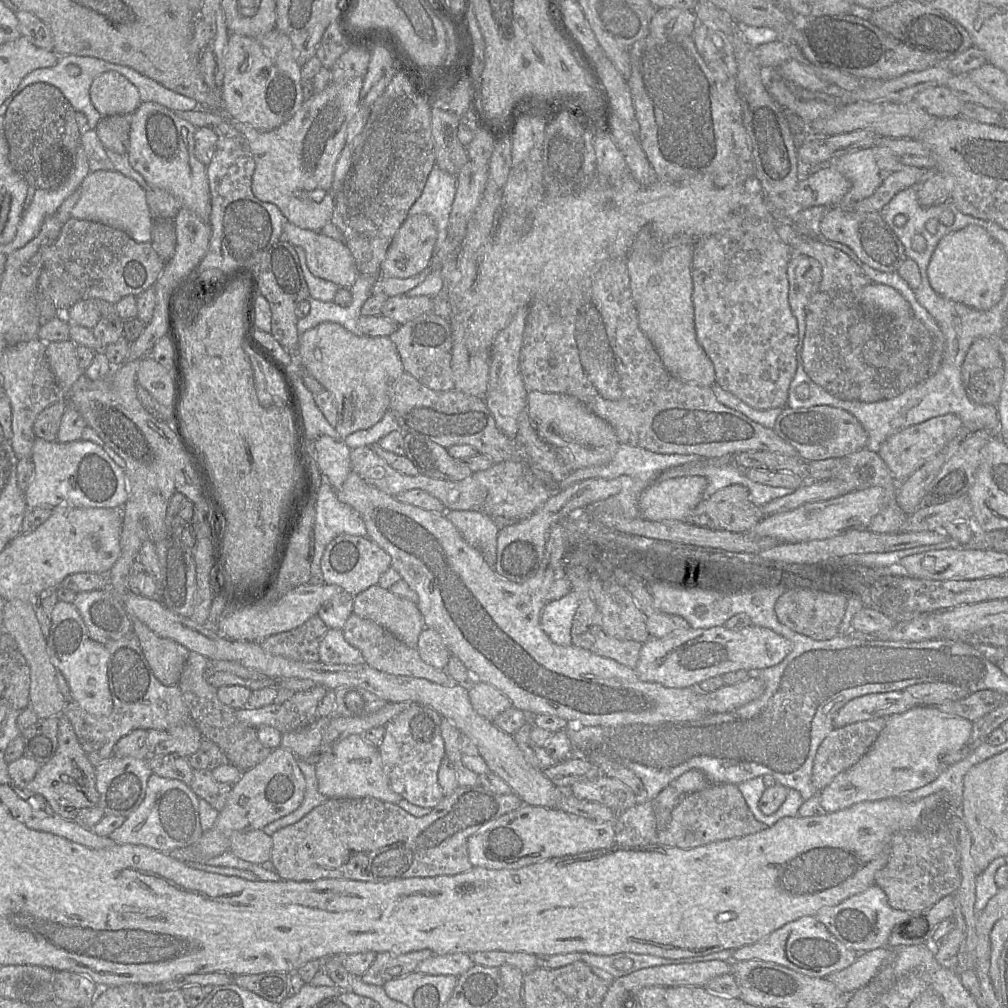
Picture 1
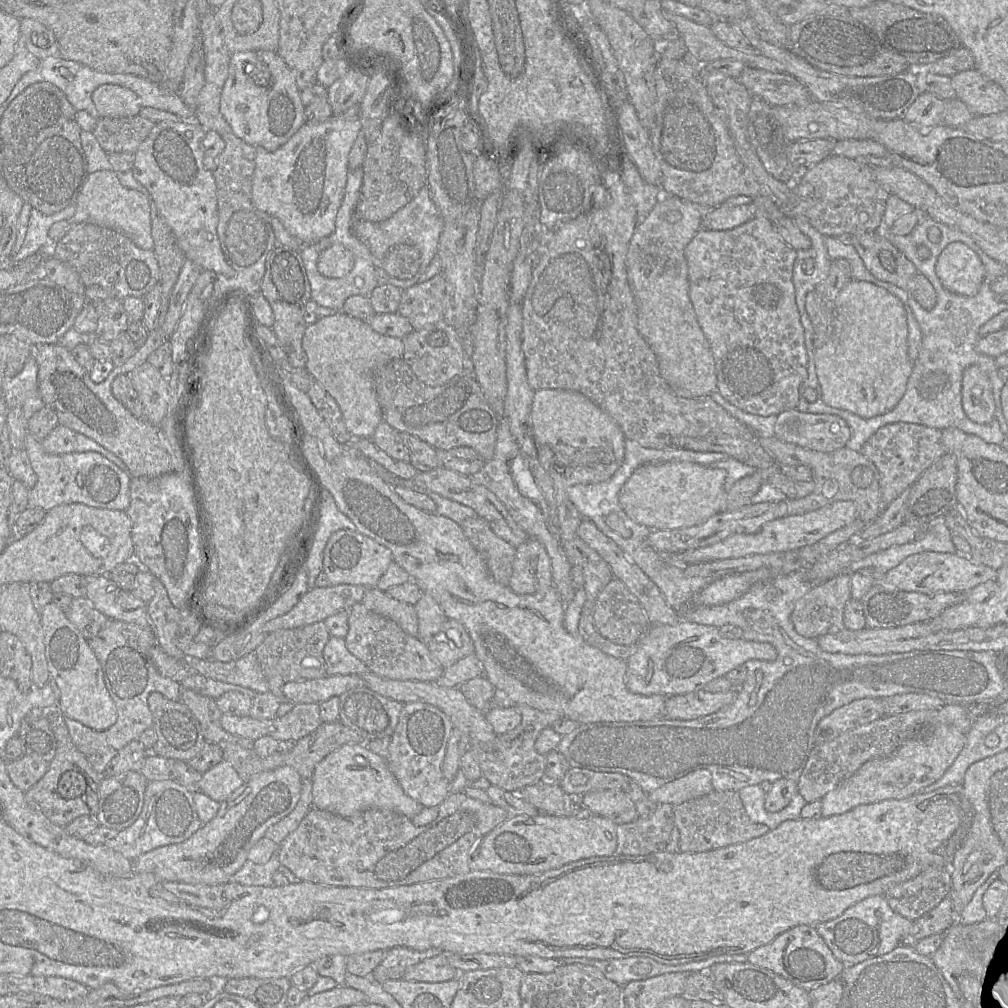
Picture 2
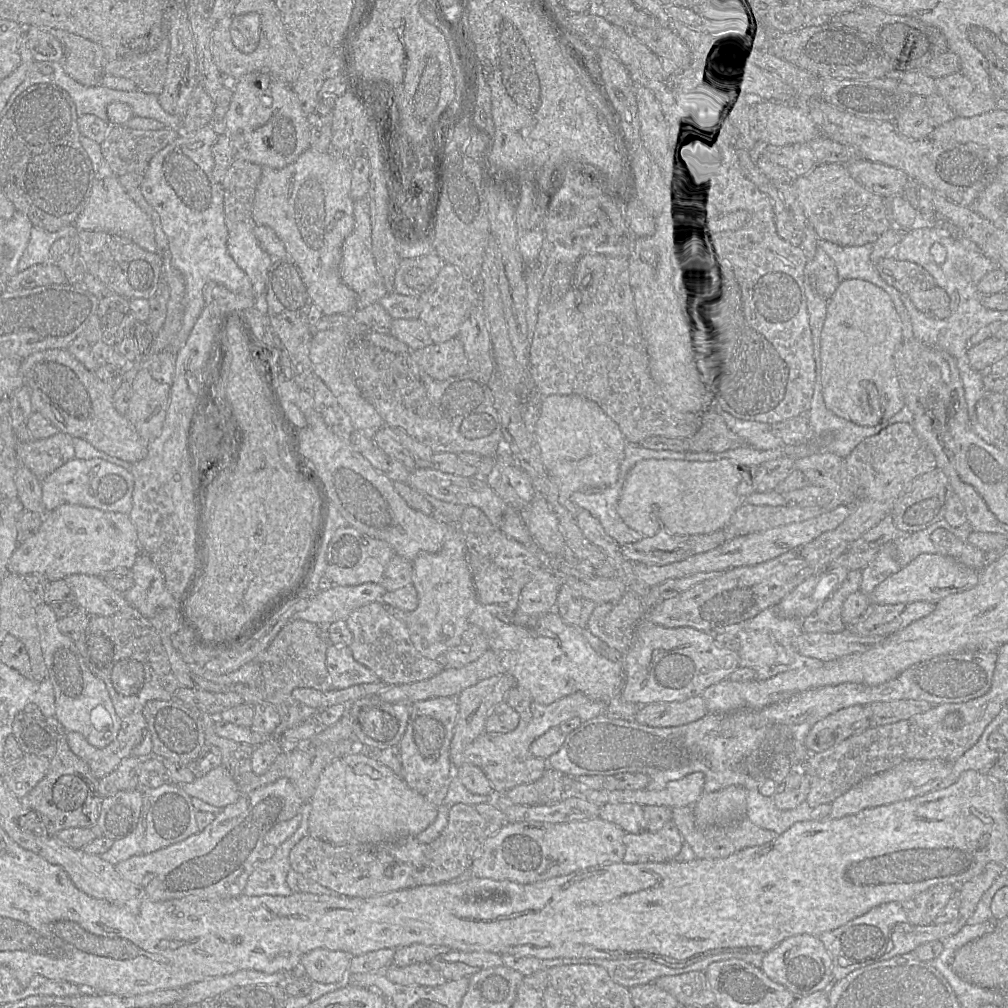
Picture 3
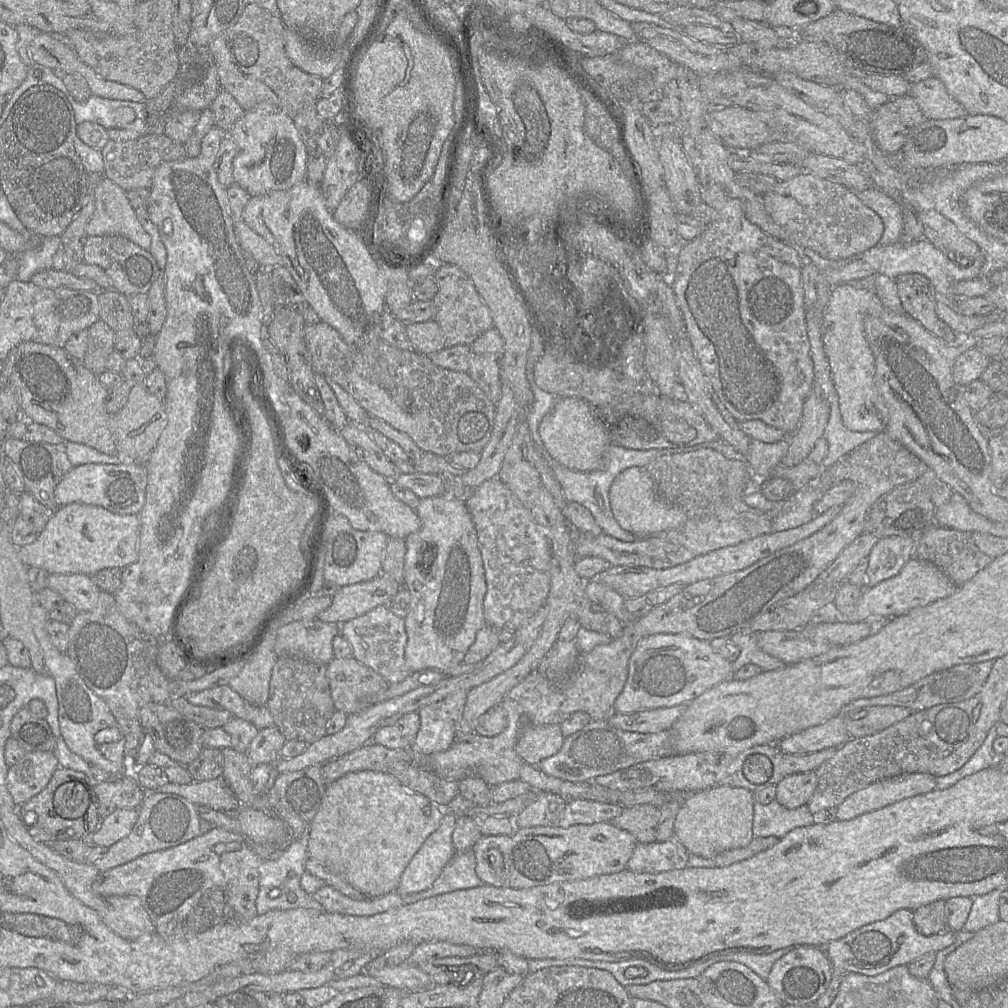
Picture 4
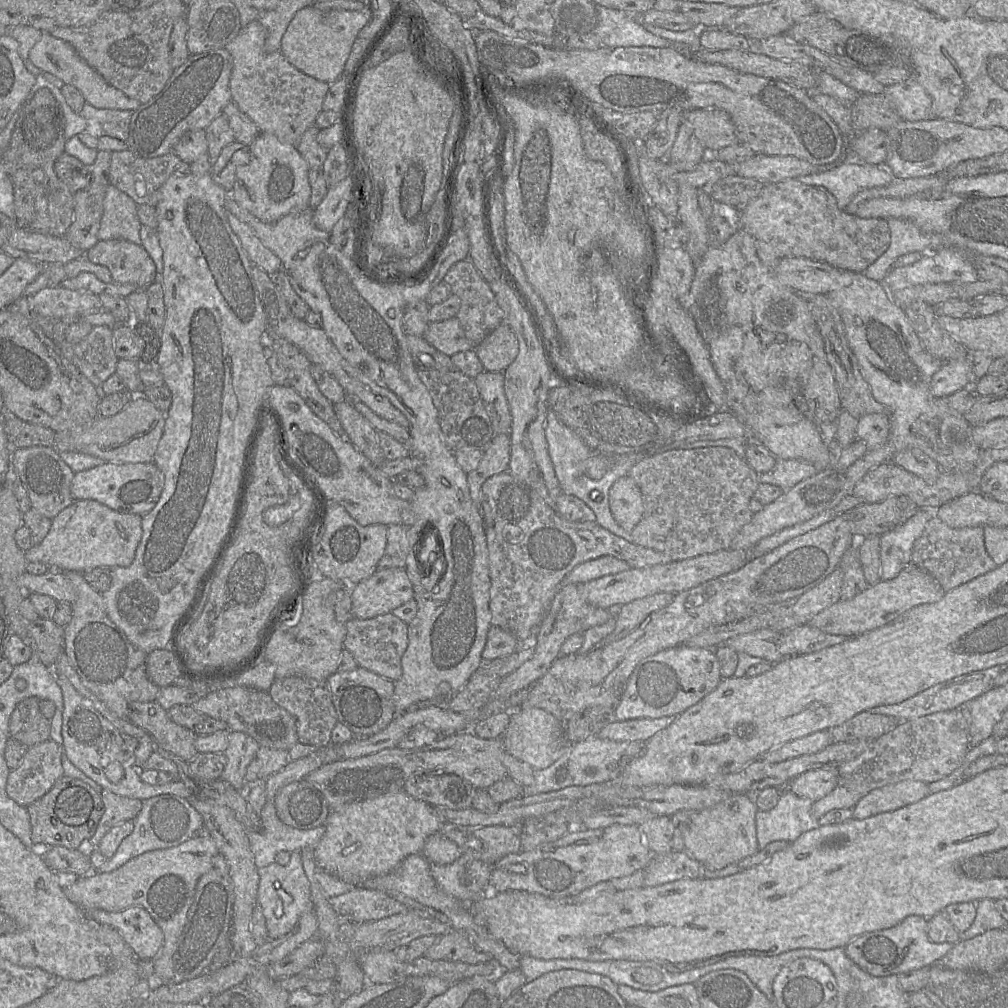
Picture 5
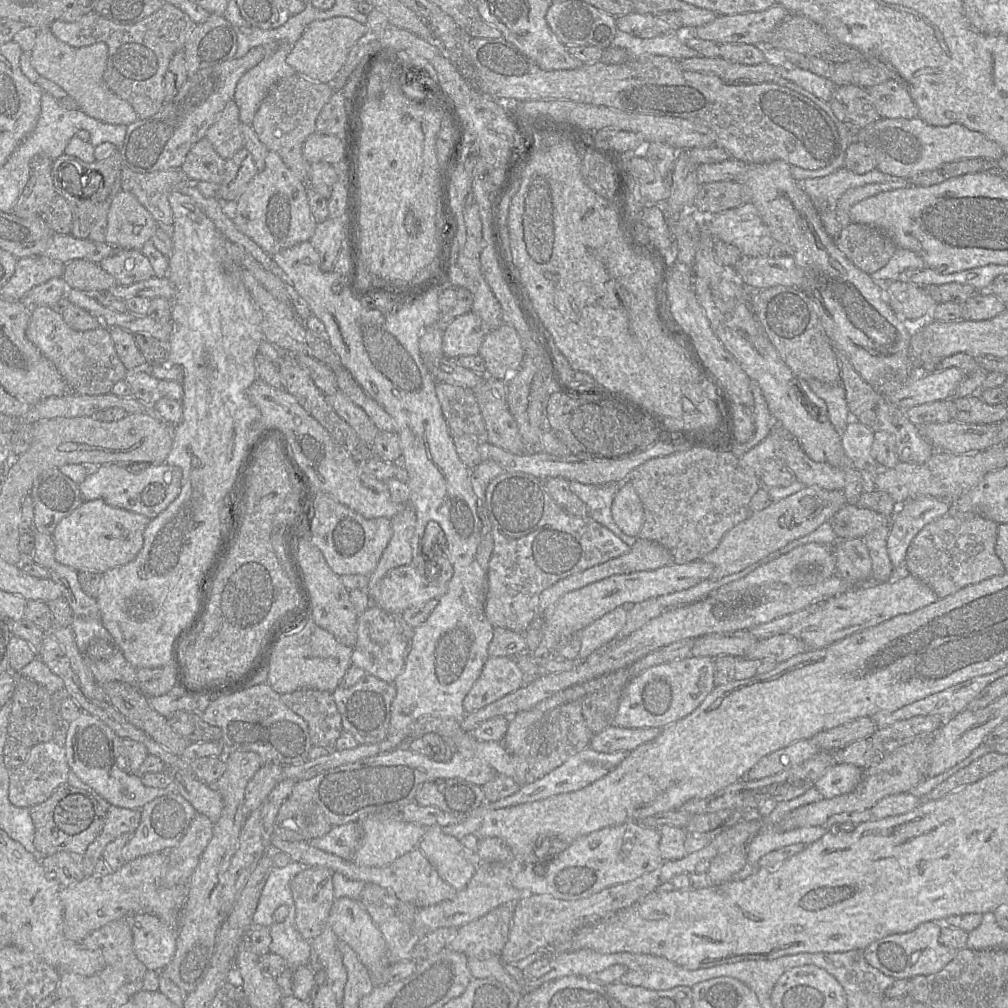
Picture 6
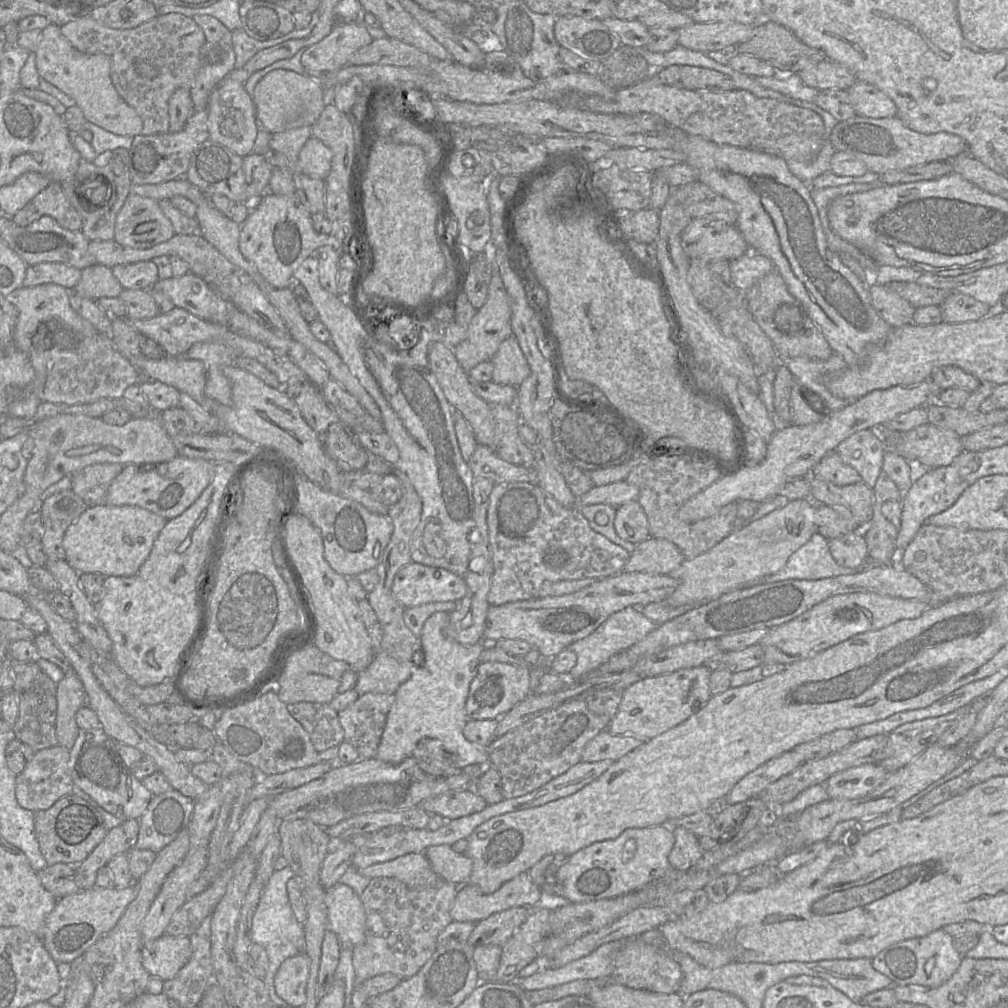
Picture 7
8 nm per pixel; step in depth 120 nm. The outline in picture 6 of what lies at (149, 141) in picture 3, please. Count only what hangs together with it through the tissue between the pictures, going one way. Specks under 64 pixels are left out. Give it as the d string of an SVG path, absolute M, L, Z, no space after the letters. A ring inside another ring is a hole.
M123 166L121 172L122 191L132 193L158 224L164 227L173 224L169 194L176 184L187 180L188 177L181 168L137 173Z

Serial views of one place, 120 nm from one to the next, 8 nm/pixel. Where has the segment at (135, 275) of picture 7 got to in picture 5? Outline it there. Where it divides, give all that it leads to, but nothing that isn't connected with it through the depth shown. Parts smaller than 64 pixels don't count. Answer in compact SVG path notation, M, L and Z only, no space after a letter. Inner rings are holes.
M99 240L85 252L85 258L106 267L115 283L145 289L157 278L156 266L146 250L126 240Z

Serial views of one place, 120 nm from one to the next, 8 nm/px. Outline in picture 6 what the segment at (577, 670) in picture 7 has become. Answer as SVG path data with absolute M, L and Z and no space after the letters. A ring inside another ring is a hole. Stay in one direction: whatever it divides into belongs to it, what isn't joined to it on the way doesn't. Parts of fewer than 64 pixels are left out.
M617 607L577 632L574 636L581 641L578 658L584 660L600 647L613 642L627 616L628 612L623 607Z

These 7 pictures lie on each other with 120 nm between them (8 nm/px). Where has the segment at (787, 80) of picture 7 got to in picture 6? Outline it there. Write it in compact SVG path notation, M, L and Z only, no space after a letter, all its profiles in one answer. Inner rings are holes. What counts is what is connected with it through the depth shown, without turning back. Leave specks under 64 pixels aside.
M785 65L782 76L827 103L830 102L837 88L831 80L795 66Z

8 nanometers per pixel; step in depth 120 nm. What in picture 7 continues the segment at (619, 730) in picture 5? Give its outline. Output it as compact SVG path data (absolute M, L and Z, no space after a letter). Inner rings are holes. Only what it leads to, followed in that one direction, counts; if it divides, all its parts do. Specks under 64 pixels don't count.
M605 729L586 744L581 754L581 761L598 762L606 759L616 761L642 742L633 735L614 735Z

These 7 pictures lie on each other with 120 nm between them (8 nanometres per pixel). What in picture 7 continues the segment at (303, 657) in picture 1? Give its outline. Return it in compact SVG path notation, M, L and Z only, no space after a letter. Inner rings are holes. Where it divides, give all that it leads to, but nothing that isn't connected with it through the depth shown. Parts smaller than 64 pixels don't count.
M299 702L287 704L287 708L307 731L318 752L338 746L344 741L338 712L328 703Z

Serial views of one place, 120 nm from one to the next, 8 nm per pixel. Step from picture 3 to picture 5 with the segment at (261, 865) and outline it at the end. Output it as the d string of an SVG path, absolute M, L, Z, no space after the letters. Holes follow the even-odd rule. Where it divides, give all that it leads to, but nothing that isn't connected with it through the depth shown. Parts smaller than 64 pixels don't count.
M298 851L291 852L286 865L275 861L258 868L258 876L257 903L265 917L269 939L277 939L289 933L304 913L313 910L310 882Z

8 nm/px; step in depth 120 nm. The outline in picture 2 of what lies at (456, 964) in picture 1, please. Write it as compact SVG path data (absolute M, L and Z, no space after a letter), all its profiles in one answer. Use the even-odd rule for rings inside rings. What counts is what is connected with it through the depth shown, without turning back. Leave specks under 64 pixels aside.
M444 953L421 961L406 970L402 980L414 982L445 982L459 977L460 973L450 965Z

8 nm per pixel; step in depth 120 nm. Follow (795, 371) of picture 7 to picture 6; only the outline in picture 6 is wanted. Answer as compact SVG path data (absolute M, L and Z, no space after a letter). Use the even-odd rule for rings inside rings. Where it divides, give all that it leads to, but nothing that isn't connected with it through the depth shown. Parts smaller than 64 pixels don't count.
M816 379L806 380L810 388L824 400L828 419L835 431L842 436L851 415L847 406L845 390L840 382L826 384Z

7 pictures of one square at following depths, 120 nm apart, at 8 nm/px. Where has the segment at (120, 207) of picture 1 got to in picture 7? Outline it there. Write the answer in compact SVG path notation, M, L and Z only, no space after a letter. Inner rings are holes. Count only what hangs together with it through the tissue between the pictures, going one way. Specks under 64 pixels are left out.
M129 194L115 222L114 241L133 249L149 249L175 235L158 201Z

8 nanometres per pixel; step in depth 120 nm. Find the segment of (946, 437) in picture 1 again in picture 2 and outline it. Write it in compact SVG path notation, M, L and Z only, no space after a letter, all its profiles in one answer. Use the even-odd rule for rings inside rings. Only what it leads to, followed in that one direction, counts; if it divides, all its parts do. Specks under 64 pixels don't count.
M897 422L880 428L859 450L878 469L882 510L946 453L942 430L920 424Z

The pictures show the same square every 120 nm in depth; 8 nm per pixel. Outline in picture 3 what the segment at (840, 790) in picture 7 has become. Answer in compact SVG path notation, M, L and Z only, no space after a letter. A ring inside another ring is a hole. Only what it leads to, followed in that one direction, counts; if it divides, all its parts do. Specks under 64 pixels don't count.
M793 770L778 785L772 796L775 806L782 811L792 810L806 801L810 782L801 770Z

